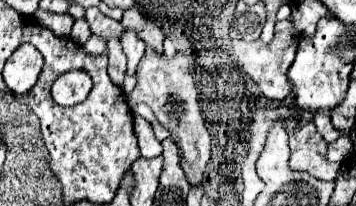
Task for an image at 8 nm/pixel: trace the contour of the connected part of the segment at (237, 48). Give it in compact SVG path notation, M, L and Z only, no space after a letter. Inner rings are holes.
M282 20L276 24L276 34L274 34L274 40L270 44L264 44L262 40L254 40L254 42L236 40L234 42L234 54L236 54L238 66L260 86L260 90L266 98L284 100L290 92L286 72L288 72L288 68L296 56L298 42L300 42L300 32L296 30L296 26L290 20Z

